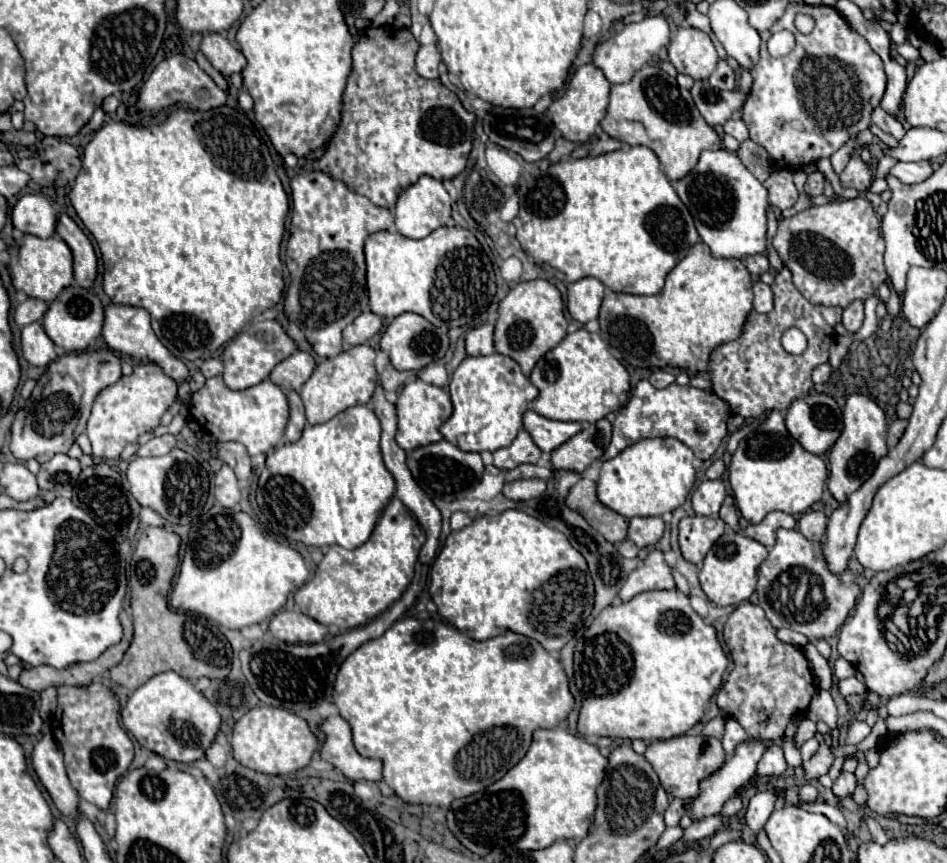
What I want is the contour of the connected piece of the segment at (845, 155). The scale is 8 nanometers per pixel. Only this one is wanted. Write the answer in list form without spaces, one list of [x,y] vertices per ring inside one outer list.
[[[849,139],[841,149],[837,149],[831,155],[831,165],[833,165],[833,169],[835,169],[837,175],[845,169],[845,165],[847,165],[847,161],[849,161],[849,157],[851,157],[851,153],[853,153],[855,147],[857,147],[857,141],[855,139]]]

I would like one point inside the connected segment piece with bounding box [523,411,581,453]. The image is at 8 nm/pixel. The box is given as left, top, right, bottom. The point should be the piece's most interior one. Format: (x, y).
(547, 434)

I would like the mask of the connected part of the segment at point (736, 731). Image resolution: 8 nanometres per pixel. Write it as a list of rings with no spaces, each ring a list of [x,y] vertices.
[[[725,719],[725,735],[723,735],[723,739],[721,739],[725,753],[731,755],[733,749],[735,749],[735,745],[741,743],[743,739],[747,739],[745,729],[743,729],[735,719]]]

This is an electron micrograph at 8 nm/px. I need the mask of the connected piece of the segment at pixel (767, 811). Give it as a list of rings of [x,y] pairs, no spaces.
[[[767,789],[767,791],[759,791],[751,797],[749,805],[747,805],[747,813],[745,813],[745,823],[747,827],[757,835],[765,821],[771,817],[771,813],[775,811],[775,801],[777,801],[777,791],[775,789]]]

